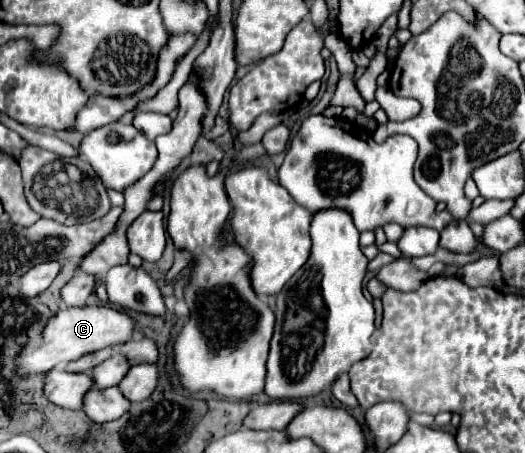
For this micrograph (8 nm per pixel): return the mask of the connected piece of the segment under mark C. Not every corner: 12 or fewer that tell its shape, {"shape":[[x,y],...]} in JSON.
{"shape":[[107,304],[61,308],[17,372],[49,372],[131,340],[135,322]]}

